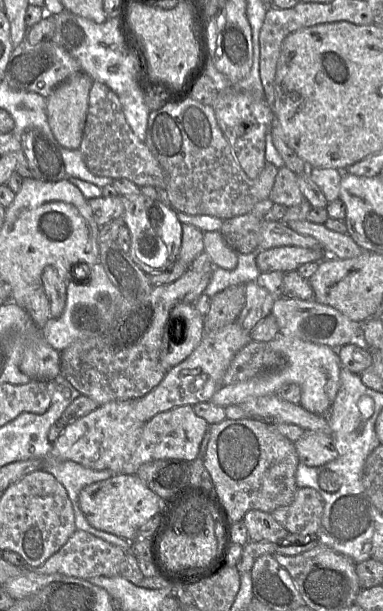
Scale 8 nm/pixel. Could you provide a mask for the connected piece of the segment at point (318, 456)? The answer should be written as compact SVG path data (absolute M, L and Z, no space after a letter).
M305 431L294 446L299 462L308 467L324 465L338 456L332 436L322 432Z

